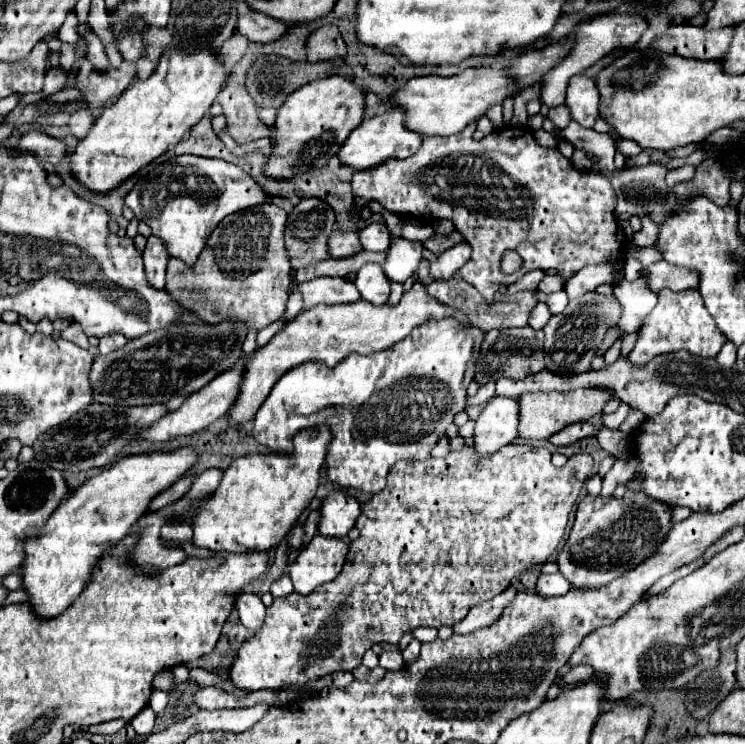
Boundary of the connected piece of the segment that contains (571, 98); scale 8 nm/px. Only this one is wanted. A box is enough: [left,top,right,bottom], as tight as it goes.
[564,74,600,128]

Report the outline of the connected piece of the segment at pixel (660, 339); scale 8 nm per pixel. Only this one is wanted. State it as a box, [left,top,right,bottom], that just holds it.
[628,288,726,366]

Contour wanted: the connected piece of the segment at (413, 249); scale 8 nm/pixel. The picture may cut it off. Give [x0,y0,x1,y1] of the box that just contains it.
[384,238,422,282]

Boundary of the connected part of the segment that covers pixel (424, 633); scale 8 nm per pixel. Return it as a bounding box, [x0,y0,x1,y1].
[413,627,437,642]

